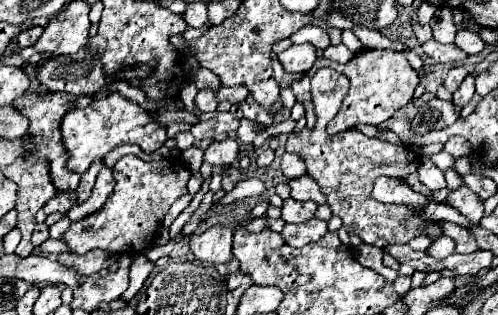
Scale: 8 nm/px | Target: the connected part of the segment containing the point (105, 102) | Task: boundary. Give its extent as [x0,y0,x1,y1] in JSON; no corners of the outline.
[62,93,168,175]

